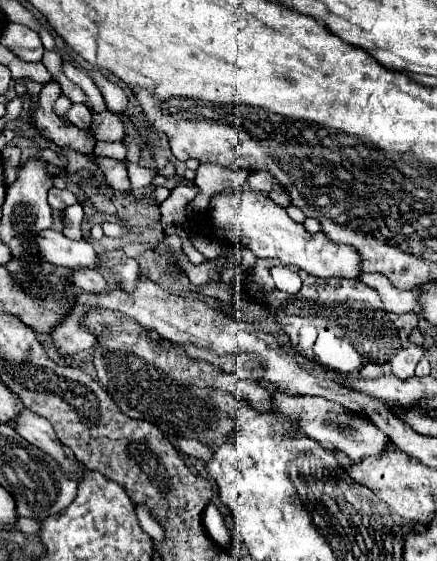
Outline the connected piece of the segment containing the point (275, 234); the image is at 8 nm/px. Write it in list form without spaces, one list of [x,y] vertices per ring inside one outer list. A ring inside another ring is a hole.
[[[252,189],[240,193],[216,193],[210,199],[208,213],[212,217],[214,231],[218,239],[228,239],[246,245],[256,257],[280,259],[282,265],[296,265],[298,269],[330,279],[356,279],[360,271],[360,255],[350,245],[332,243],[322,231],[308,233],[302,223],[296,223],[288,217],[286,209],[276,205],[268,195]]]

